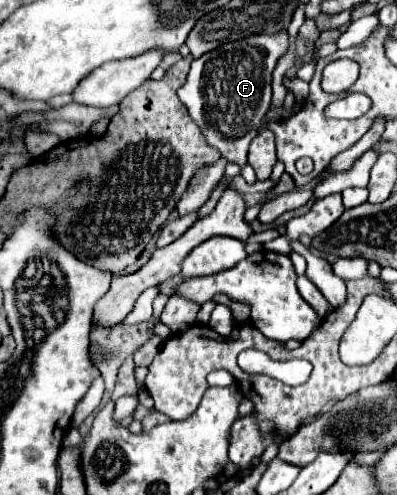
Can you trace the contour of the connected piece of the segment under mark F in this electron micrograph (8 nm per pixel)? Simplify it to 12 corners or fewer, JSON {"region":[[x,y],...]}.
{"region":[[288,32],[192,62],[178,90],[210,146],[246,164]]}

